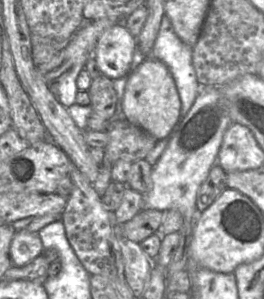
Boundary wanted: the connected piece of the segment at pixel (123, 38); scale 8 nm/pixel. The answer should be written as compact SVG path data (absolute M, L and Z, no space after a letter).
M124 22L115 23L98 39L93 58L102 74L115 80L132 73L131 63L136 49L137 38L130 34Z

